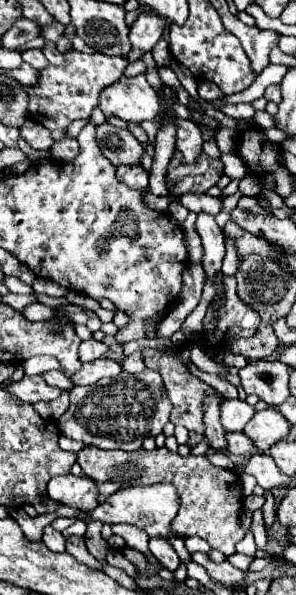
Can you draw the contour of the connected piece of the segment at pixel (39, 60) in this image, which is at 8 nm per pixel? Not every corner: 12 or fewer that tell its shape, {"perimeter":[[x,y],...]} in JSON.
{"perimeter":[[41,49],[23,51],[25,63],[33,65],[37,71],[43,69],[45,55]]}

